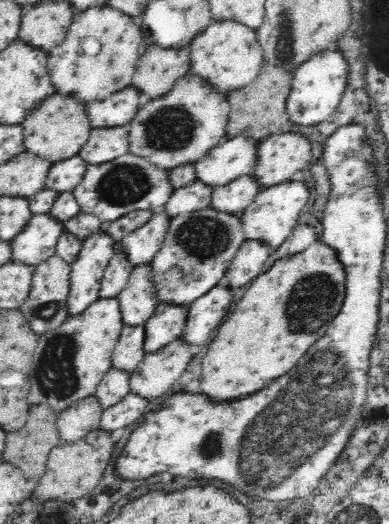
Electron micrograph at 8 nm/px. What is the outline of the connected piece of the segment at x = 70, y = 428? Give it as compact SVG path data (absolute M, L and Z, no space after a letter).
M95 396L76 401L70 408L56 416L56 428L61 443L74 444L99 430L103 409Z

